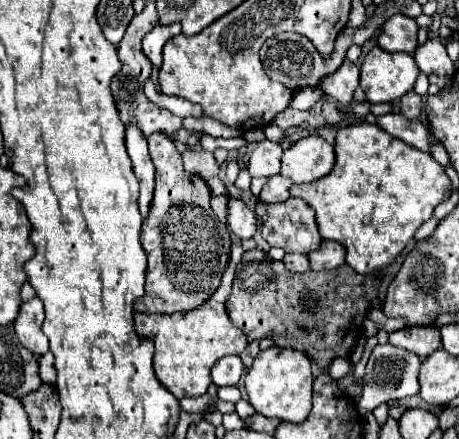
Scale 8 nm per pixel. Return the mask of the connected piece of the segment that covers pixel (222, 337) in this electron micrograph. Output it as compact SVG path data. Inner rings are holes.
M239 241L233 243L231 261L221 277L219 289L191 313L171 313L171 315L135 313L135 329L141 337L151 337L155 343L153 367L157 379L167 387L177 399L197 397L211 385L211 367L227 355L239 355L247 347L247 337L237 329L227 317L227 297L231 293L231 281L235 277L235 267L243 257L243 247Z

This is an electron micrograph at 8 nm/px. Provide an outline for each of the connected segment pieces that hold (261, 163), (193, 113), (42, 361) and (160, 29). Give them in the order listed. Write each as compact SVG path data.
M259 128L247 130L244 138L255 146L249 155L249 163L247 163L251 177L277 175L281 169L281 153L283 153L281 143L269 141L263 130Z
M149 79L149 81L145 83L145 95L149 97L149 101L153 101L153 103L159 105L159 107L169 109L169 111L175 113L175 115L195 117L195 119L201 119L201 117L203 117L203 111L199 109L199 105L195 105L195 103L191 103L191 101L187 101L187 99L167 97L167 95L159 93L157 87L155 87L155 83L153 83L153 79Z
M45 353L39 357L39 373L43 383L55 385L55 367L53 367L53 353Z
M171 23L171 25L155 25L155 29L151 29L145 37L143 37L143 53L149 57L149 61L153 63L153 67L161 65L161 49L163 45L181 33L179 23Z

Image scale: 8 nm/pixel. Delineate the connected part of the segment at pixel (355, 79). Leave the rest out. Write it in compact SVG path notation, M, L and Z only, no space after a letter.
M345 59L333 75L323 79L321 87L333 101L347 107L353 101L355 89L359 87L359 69L349 59Z

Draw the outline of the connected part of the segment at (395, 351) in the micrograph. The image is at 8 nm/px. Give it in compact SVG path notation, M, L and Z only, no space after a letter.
M391 343L375 345L371 351L371 357L367 361L367 367L365 367L363 393L361 393L361 399L357 401L357 411L363 415L367 411L373 411L381 403L399 401L399 399L419 393L419 381L417 381L419 365L421 365L421 359L415 353L401 351L399 347L395 347Z

